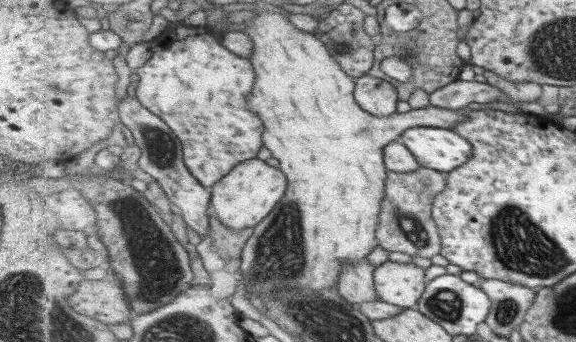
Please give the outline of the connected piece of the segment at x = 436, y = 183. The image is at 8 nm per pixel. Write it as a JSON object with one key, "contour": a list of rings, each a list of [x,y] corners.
{"contour":[[[421,167],[412,173],[388,171],[385,197],[377,228],[377,238],[387,251],[399,251],[405,255],[430,258],[441,254],[440,231],[433,219],[432,209],[436,199],[448,185],[447,172]]]}

